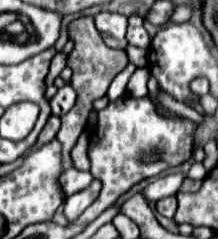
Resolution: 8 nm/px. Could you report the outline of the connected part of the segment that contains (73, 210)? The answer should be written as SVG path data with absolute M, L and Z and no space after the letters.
M94 180L94 182L92 182L88 188L84 188L82 192L76 192L76 194L72 194L72 196L66 196L66 200L64 200L64 216L66 216L70 222L74 222L74 220L96 200L98 192L100 192L100 182Z

